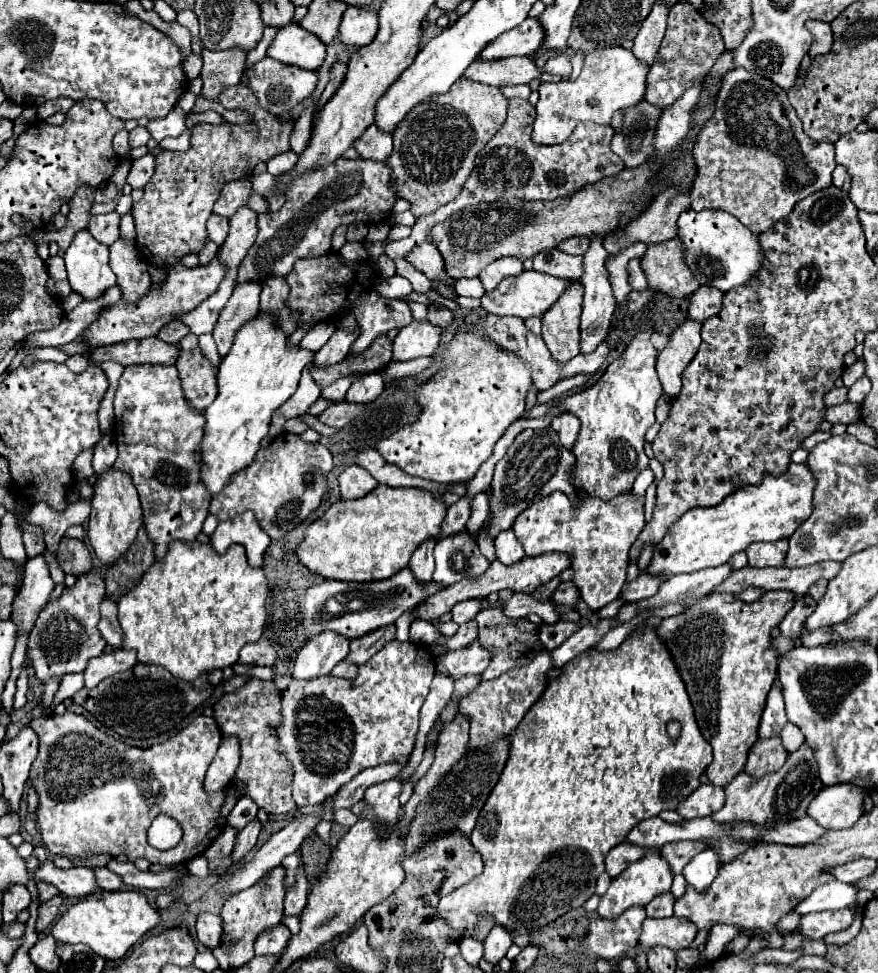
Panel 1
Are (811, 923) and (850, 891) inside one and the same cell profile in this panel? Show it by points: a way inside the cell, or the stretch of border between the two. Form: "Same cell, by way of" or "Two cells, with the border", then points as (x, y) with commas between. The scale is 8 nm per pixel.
Two cells, with the border (802, 916), (814, 912), (838, 911), (843, 910), (844, 908), (853, 909)

